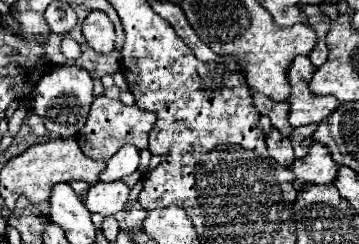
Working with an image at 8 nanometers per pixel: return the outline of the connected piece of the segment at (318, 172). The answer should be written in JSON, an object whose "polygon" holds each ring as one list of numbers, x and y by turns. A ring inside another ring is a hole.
{"polygon":[[316,142,310,148,310,154,302,160,296,160,290,166,290,170,296,172,294,188,302,190,302,186,306,186,306,184,332,184,336,180,338,166,330,158,328,148,324,148,322,144]]}

